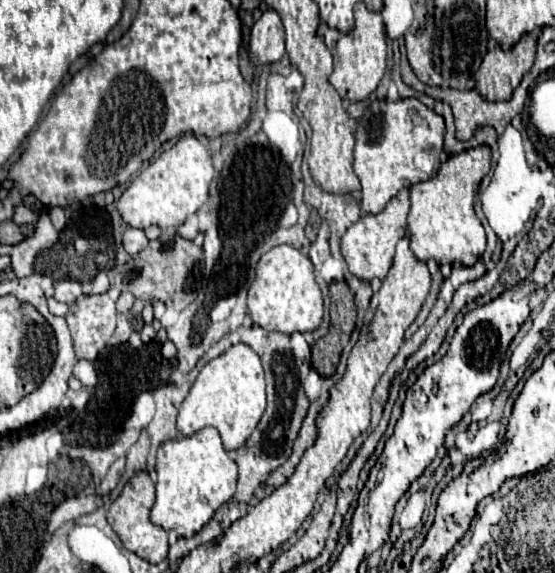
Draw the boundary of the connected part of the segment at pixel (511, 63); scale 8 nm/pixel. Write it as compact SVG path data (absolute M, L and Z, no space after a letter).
M532 33L522 35L520 41L508 51L496 45L486 55L480 69L474 73L476 89L488 101L510 99L512 91L518 87L524 73L528 73L528 69L532 67L534 57L536 57L536 39L532 37Z

